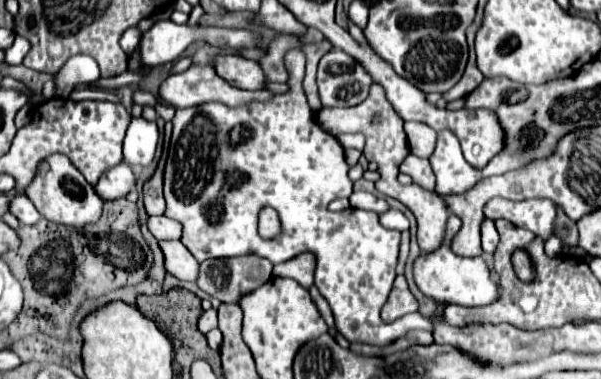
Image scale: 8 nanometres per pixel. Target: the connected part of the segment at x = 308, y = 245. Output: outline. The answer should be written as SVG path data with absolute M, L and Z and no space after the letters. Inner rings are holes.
M299 48L289 50L285 54L289 90L285 94L275 94L267 102L241 104L235 108L221 102L205 102L201 106L175 112L173 136L163 174L163 194L167 204L165 216L177 220L183 226L181 242L197 258L197 262L203 262L207 258L257 254L271 260L273 264L279 264L303 252L311 252L317 260L315 286L329 302L337 330L349 342L385 346L405 336L407 330L431 330L429 320L423 318L419 312L407 314L391 324L385 324L379 318L381 302L387 300L387 294L391 292L395 280L401 234L397 230L383 228L375 212L365 212L357 208L341 212L327 210L331 200L352 194L353 182L348 176L349 166L345 162L341 144L337 142L337 138L325 132L311 114L305 92L301 88L305 64L305 54ZM265 206L273 206L281 218L281 234L271 240L263 240L257 234L257 214Z

